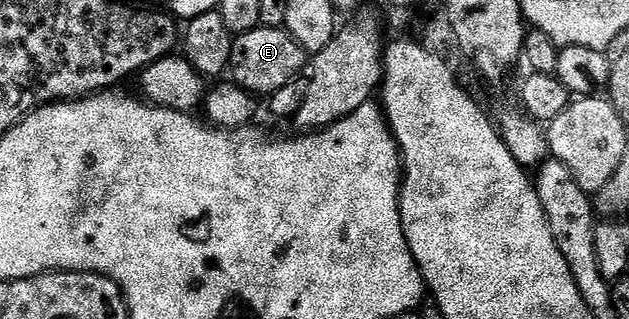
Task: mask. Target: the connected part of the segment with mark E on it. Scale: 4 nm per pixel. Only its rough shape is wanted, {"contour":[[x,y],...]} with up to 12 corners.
{"contour":[[285,27],[234,36],[228,72],[258,98],[299,79],[308,54]]}

